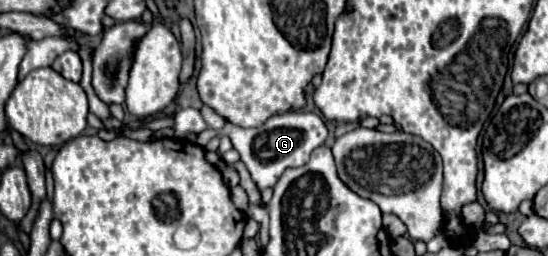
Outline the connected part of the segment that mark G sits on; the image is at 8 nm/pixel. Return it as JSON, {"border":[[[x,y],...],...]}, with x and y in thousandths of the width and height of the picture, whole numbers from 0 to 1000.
{"border":[[[524,434],[524,441],[509,441],[498,449],[495,465],[487,465],[487,480],[480,480],[476,496],[429,496],[425,480],[411,480],[411,496],[389,516],[378,531],[378,504],[359,531],[359,563],[376,574],[378,555],[389,535],[418,527],[425,574],[436,590],[440,629],[447,637],[447,652],[454,660],[462,707],[469,715],[469,730],[480,746],[484,730],[498,730],[505,715],[505,699],[516,684],[516,668],[524,652],[549,652],[560,637],[564,605],[571,582],[578,582],[582,566],[593,559],[597,543],[597,496],[589,480],[589,465],[568,434]]]}

